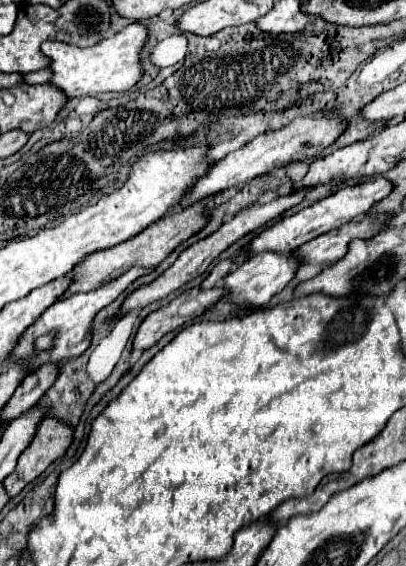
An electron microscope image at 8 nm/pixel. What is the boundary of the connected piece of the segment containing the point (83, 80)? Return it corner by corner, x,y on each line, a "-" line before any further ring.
131,23
123,31
115,33
109,39
103,39
101,43
89,49
71,47
67,43
57,41
45,41
41,45
41,51
47,57
51,57
51,83
55,83
61,91
65,91
67,97
73,99
85,95
99,95
107,91
129,91
145,75
141,51
147,43
147,37
149,29
143,23

